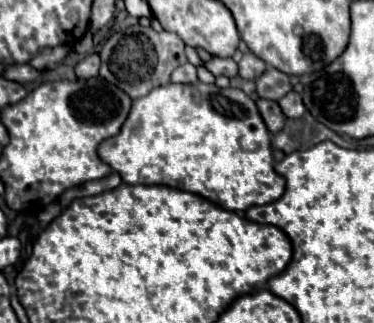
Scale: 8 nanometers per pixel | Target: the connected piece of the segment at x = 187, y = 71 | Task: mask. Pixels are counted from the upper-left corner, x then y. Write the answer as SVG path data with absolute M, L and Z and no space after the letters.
M185 63L185 65L177 67L173 71L173 75L171 75L171 81L173 83L195 83L197 81L197 69L195 69L195 65Z

